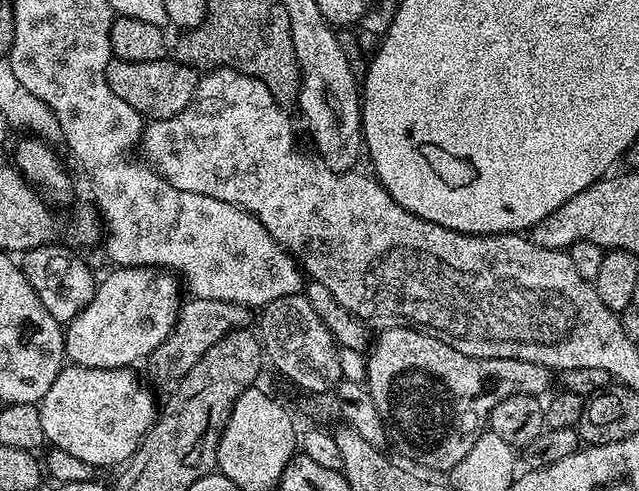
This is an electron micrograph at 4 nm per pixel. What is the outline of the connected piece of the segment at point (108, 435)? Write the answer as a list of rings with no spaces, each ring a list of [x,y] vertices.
[[[65,365],[58,377],[54,377],[54,385],[50,385],[46,397],[38,406],[42,417],[42,433],[52,447],[66,449],[74,457],[86,461],[94,469],[100,467],[116,467],[128,462],[131,455],[140,449],[145,433],[152,428],[158,414],[158,402],[151,395],[153,392],[136,376],[137,372],[130,367],[118,369],[94,369]]]

